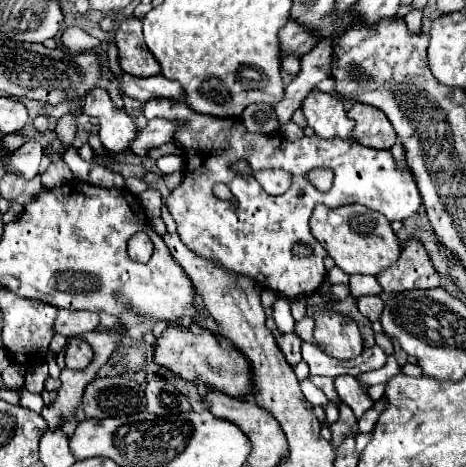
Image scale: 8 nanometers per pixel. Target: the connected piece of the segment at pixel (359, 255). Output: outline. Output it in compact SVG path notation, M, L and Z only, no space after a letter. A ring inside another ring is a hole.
M348 204L340 208L324 208L316 206L310 222L314 238L318 238L328 254L334 258L336 266L342 268L346 274L370 274L378 276L396 260L400 258L400 240L390 228L390 222L376 214L374 210L368 210L360 204Z

